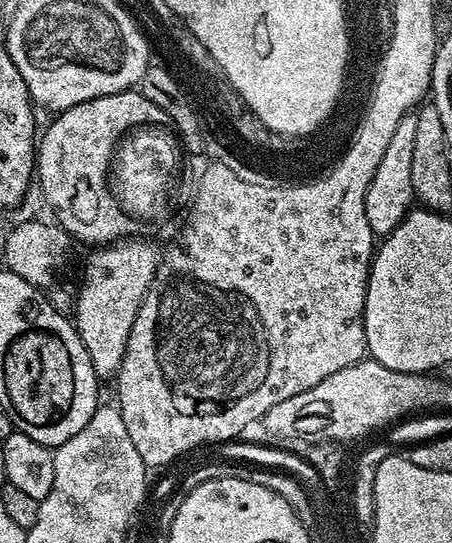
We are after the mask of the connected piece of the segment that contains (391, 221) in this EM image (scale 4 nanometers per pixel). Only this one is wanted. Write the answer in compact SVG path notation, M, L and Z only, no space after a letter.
M414 113L401 117L393 138L385 149L377 165L377 173L373 173L373 181L369 181L369 189L365 189L365 218L369 220L369 229L376 237L393 233L407 212L412 210L416 202L413 193L413 141L417 138L417 117Z

